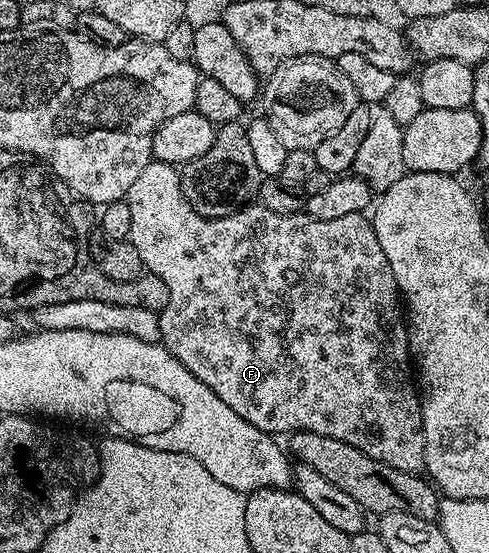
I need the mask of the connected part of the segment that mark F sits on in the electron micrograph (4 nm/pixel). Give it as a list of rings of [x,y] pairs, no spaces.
[[[151,161],[144,173],[132,181],[132,189],[128,189],[124,202],[132,212],[129,240],[136,253],[140,253],[143,268],[168,285],[168,305],[158,316],[162,346],[176,357],[176,361],[180,361],[180,365],[204,381],[204,385],[208,385],[208,389],[212,389],[212,393],[216,393],[216,397],[220,397],[228,409],[240,413],[248,425],[256,425],[256,429],[275,437],[289,437],[296,431],[320,433],[324,437],[336,437],[336,441],[344,441],[344,445],[352,445],[352,449],[360,449],[360,453],[386,462],[392,469],[412,475],[425,472],[422,401],[412,374],[408,323],[404,318],[396,277],[392,277],[392,265],[388,265],[388,257],[384,257],[384,249],[376,237],[374,224],[365,214],[336,217],[336,221],[320,221],[305,213],[285,215],[270,207],[247,205],[241,211],[234,211],[222,219],[205,219],[186,200],[179,168],[173,163],[157,161]]]

